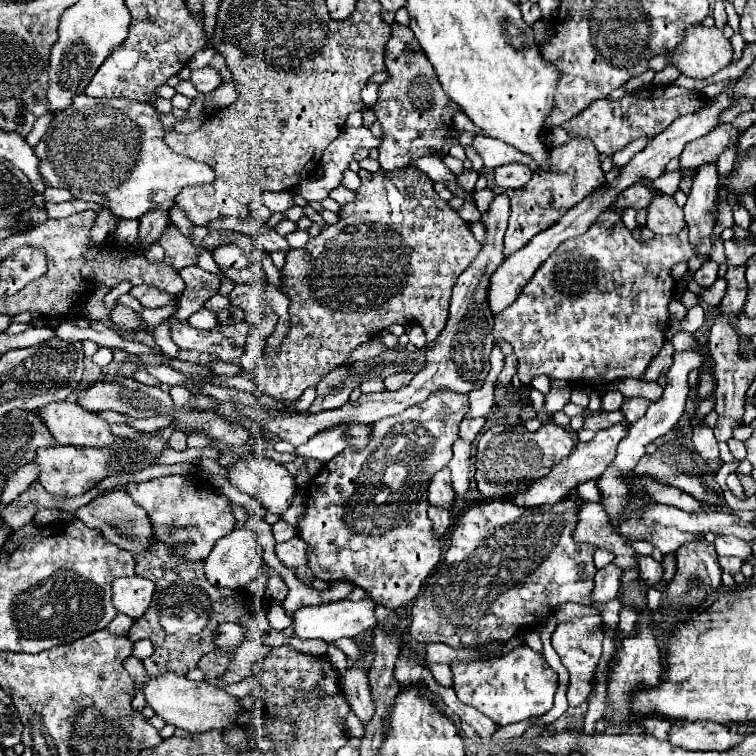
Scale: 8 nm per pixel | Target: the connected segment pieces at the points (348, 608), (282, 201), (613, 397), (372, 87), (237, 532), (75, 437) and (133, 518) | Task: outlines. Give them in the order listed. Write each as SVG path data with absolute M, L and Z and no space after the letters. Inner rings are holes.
M338 600L338 602L326 602L320 606L302 606L294 612L294 636L298 638L322 638L326 642L334 642L346 636L358 636L360 632L372 628L376 624L374 616L374 602L372 600Z
M284 190L284 192L266 192L262 196L264 204L272 210L272 212L284 212L290 206L294 206L294 192L292 190Z
M608 390L606 396L602 398L602 410L618 410L622 402L624 402L624 396L620 396L620 392Z
M368 82L364 88L362 88L362 100L364 100L364 104L370 108L370 106L374 106L374 100L376 100L376 96L378 96L378 84L376 82Z
M240 526L240 528L234 528L230 534L230 540L220 540L212 552L208 554L206 558L206 578L218 586L218 588L232 588L232 590L238 590L238 588L248 588L248 584L260 574L262 570L262 564L264 564L264 558L262 558L262 546L258 544L258 536L254 530L246 528L246 526Z
M58 402L48 404L36 410L52 436L62 446L82 446L82 448L110 448L116 442L116 436L110 430L110 424L78 406L76 402Z
M110 490L104 492L102 496L94 498L88 506L76 510L76 516L88 526L88 528L96 528L104 534L104 538L116 546L120 546L122 550L128 550L130 554L138 556L138 554L146 554L148 548L152 544L156 544L156 536L152 532L148 514L134 504L134 500L124 492L124 490Z

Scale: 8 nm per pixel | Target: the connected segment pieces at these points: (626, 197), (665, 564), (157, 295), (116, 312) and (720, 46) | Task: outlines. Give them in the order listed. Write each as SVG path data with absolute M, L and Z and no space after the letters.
M632 184L632 188L626 188L624 192L620 192L620 196L616 198L616 204L610 210L618 210L618 208L642 210L650 204L652 194L654 194L652 188L648 188L644 184Z
M666 554L662 560L662 568L664 568L664 578L666 582L670 582L676 574L676 556L674 554Z
M134 286L130 290L130 294L140 300L140 304L144 308L164 308L164 306L178 306L176 298L172 298L170 294L164 294L152 286Z
M121 304L116 305L116 307L119 308L113 309L110 316L110 320L114 324L124 326L127 330L132 330L139 326L144 326L145 331L148 330L148 326L137 312Z
M698 24L690 28L682 44L668 54L672 56L672 64L678 66L682 74L696 80L706 80L732 62L734 48L720 28L704 28Z

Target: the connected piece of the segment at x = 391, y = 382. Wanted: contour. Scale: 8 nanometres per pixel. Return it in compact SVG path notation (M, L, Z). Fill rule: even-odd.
M404 372L404 374L394 374L394 376L386 378L384 384L386 384L386 390L400 390L400 388L408 386L410 380L412 380L412 374Z

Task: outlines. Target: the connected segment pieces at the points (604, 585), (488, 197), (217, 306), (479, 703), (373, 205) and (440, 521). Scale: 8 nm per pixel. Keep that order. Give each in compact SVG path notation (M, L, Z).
M608 564L606 568L598 570L596 578L594 578L594 590L590 592L592 608L598 614L602 614L602 610L598 608L598 604L614 600L616 594L618 594L618 588L620 588L620 568L616 568L614 564Z
M484 188L484 190L476 190L476 192L474 192L476 208L478 208L482 214L486 214L486 212L490 210L490 204L492 204L494 196L496 196L496 194L494 194L490 188Z
M214 294L208 302L206 302L206 308L210 308L210 310L214 310L214 312L220 312L220 310L226 310L226 308L230 308L230 298L228 296L222 296L222 294Z
M526 644L492 660L474 660L474 662L454 660L450 668L454 674L452 688L456 696L464 704L486 714L498 726L546 714L552 708L554 692L558 688L556 672L548 666L548 662L540 652L534 652Z
M404 166L398 168L394 172L388 170L378 170L378 172L366 172L360 170L360 188L356 190L358 196L354 202L344 204L340 210L340 222L334 226L324 226L318 238L310 238L308 244L304 248L298 250L290 250L286 256L286 264L282 268L282 276L284 276L284 286L286 286L286 294L290 298L290 330L286 334L286 340L280 344L278 348L278 356L270 362L270 368L260 368L254 382L260 386L260 390L268 396L274 396L280 402L294 402L302 396L302 392L308 386L316 386L318 380L330 372L332 368L336 368L338 364L342 364L354 348L358 348L360 344L372 340L378 332L386 330L392 324L420 324L426 330L426 340L428 344L432 344L432 340L436 340L436 336L440 336L440 332L444 330L444 324L448 320L448 304L450 304L450 292L456 284L456 278L460 276L460 272L464 272L464 268L468 268L468 264L476 258L476 252L480 252L480 244L474 240L468 222L460 220L458 212L454 212L450 208L450 204L446 204L434 190L434 182L428 180L428 176L424 176L424 172L420 172L418 168L412 166Z
M430 504L430 508L428 508L428 516L430 516L432 524L434 524L434 532L436 532L438 536L442 536L442 534L446 532L446 528L450 526L450 514L448 514L448 510L444 510L444 508L436 508L436 506Z

